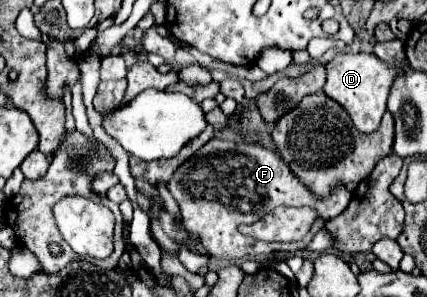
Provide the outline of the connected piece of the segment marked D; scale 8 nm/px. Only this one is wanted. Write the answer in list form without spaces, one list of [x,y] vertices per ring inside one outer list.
[[[358,53],[358,55],[336,55],[330,63],[326,63],[326,83],[322,87],[322,93],[334,99],[342,109],[350,115],[354,127],[360,133],[372,133],[378,129],[382,115],[386,113],[386,97],[390,93],[390,87],[394,83],[394,77],[398,75],[400,67],[390,67],[382,61],[378,61],[372,53]]]

